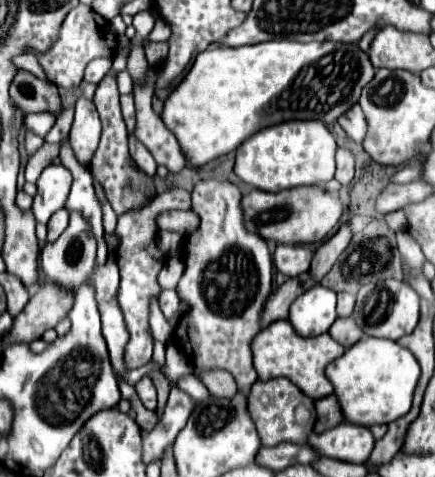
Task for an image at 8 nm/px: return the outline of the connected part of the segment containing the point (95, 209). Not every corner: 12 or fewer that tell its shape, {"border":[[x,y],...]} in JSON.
{"border":[[69,141],[61,165],[73,173],[65,209],[81,213],[97,239],[97,263],[107,261],[101,201],[91,173],[77,161]]}

